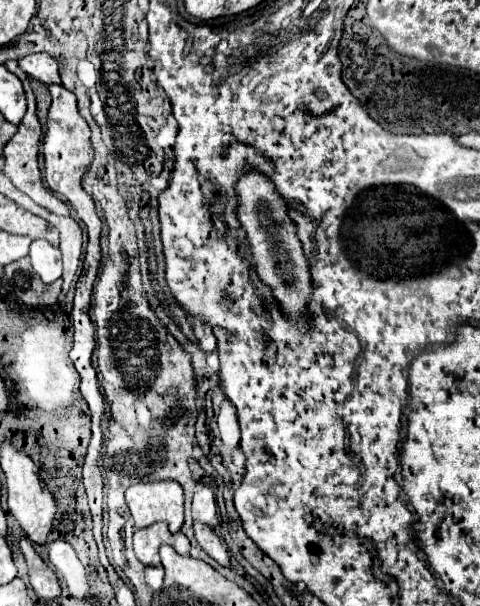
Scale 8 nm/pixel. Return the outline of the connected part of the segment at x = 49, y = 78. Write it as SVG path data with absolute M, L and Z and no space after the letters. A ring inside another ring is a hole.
M48 52L28 54L18 64L30 78L34 78L34 80L38 80L42 84L60 84L58 62Z

